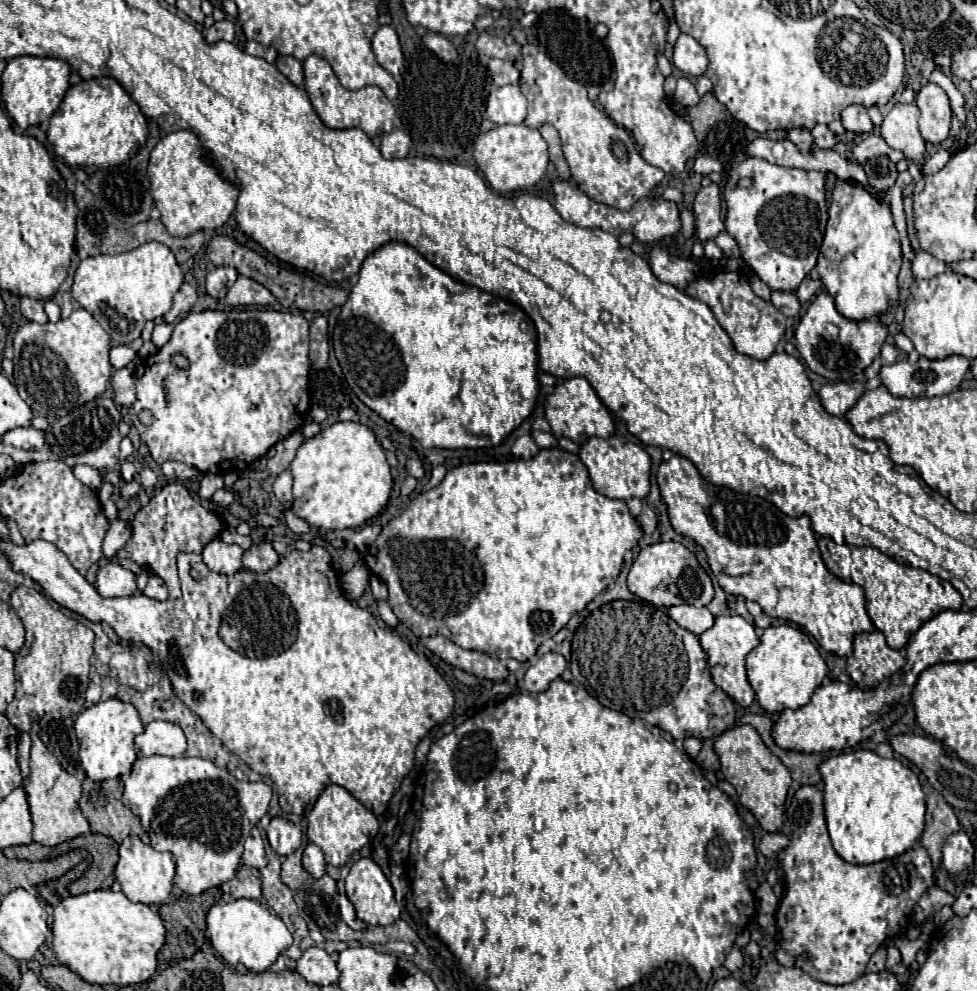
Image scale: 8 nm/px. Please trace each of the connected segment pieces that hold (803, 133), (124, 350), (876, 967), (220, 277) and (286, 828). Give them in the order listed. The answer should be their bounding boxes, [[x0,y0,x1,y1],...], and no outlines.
[[787,128,813,156],[109,346,137,368],[867,948,885,972],[207,266,237,298],[265,816,301,856]]

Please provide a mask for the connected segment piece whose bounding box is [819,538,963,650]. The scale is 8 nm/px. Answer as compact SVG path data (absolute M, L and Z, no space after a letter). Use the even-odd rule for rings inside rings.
M819 538L819 550L825 566L843 582L853 582L865 590L867 612L875 628L887 638L887 644L895 650L905 648L909 636L919 630L927 620L943 610L961 610L961 594L947 582L925 570L897 564L877 548L839 546L831 538Z

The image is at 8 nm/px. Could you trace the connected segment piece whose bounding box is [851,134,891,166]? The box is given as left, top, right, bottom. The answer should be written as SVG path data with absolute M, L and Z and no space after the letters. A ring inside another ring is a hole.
M869 134L865 140L861 140L853 150L851 150L851 160L857 162L859 166L863 166L869 158L877 158L877 156L889 156L891 148L885 144L883 138L879 138L879 134Z

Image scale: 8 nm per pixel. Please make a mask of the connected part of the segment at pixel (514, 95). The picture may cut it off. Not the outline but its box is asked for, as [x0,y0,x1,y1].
[485,86,527,126]

